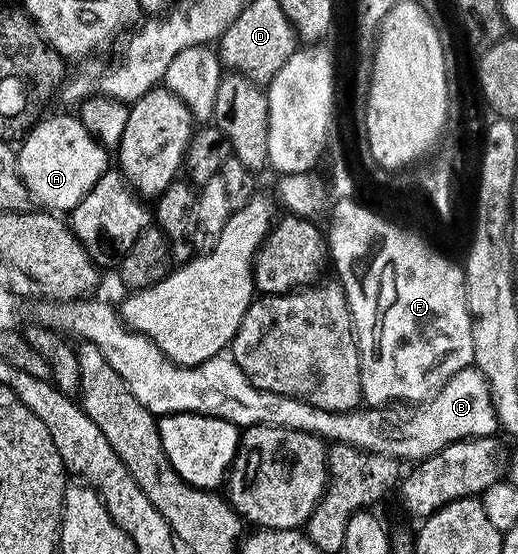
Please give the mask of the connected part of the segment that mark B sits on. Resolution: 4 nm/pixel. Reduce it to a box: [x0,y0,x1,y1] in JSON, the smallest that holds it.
[38,298,499,463]

